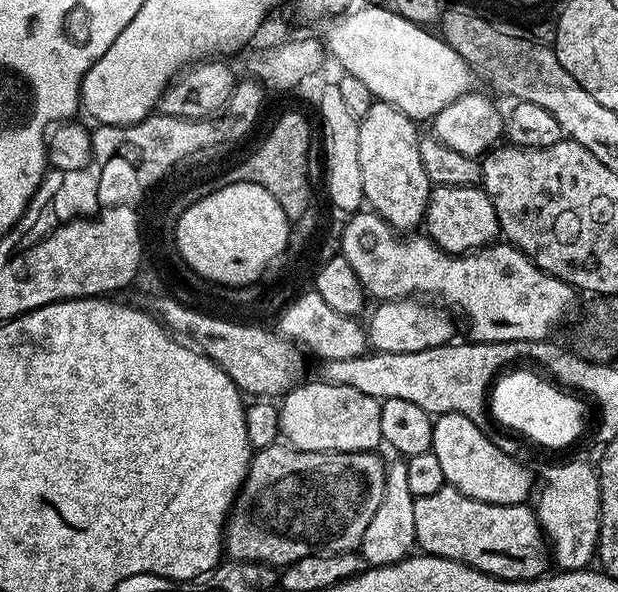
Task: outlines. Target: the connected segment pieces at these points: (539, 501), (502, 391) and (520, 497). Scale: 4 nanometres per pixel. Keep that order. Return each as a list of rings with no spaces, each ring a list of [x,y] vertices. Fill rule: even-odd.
[[[582,460],[568,462],[558,468],[542,469],[540,476],[538,472],[538,480],[534,511],[545,539],[549,542],[553,563],[561,571],[576,571],[589,567],[596,556],[599,536],[601,498],[597,469]]]
[[[514,368],[493,383],[488,408],[497,425],[506,426],[540,446],[556,450],[574,443],[583,434],[590,416],[586,403],[585,399],[563,390],[533,369]]]
[[[446,412],[435,417],[430,451],[442,465],[445,481],[470,498],[478,498],[491,504],[522,504],[533,495],[533,473],[531,476],[511,456],[511,451],[504,451],[494,446],[486,434],[480,431],[478,426],[474,426],[470,418],[462,414]]]

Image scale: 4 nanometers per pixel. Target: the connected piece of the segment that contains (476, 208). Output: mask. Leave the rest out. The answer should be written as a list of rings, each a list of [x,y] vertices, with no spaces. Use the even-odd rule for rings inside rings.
[[[480,186],[433,187],[428,209],[424,212],[424,224],[428,239],[437,248],[441,248],[443,252],[451,252],[453,256],[462,256],[465,252],[486,248],[501,235],[494,202],[490,202],[490,198]]]

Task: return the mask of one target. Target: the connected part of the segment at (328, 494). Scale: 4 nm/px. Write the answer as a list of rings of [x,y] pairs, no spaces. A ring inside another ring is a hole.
[[[275,442],[268,448],[259,449],[253,455],[252,464],[248,468],[247,481],[236,495],[236,503],[228,513],[228,523],[224,525],[226,556],[229,561],[260,562],[264,557],[264,532],[273,528],[290,539],[276,548],[275,563],[287,566],[293,560],[301,560],[313,554],[326,552],[355,552],[359,549],[360,540],[366,534],[366,526],[370,526],[370,518],[374,518],[374,510],[378,510],[378,502],[382,502],[382,494],[386,486],[384,470],[385,461],[370,452],[303,452],[284,442]],[[253,520],[256,525],[251,528],[248,523]]]

